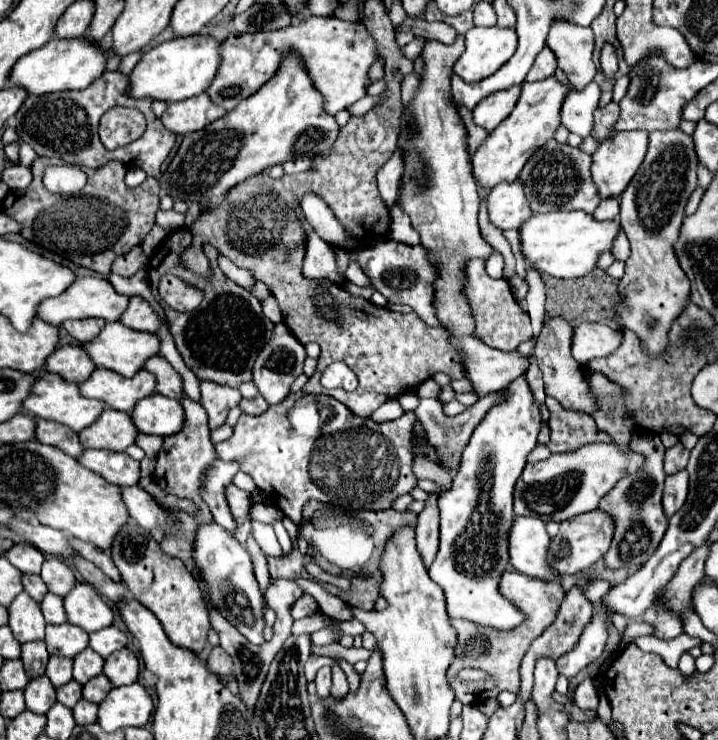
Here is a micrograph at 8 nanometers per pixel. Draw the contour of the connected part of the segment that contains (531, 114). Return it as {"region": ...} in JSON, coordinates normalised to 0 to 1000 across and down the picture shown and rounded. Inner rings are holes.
{"region":[[[766,103],[755,111],[730,111],[727,124],[721,132],[719,146],[696,170],[682,178],[682,184],[671,192],[671,197],[663,203],[657,222],[660,222],[660,238],[674,254],[688,254],[696,246],[713,246],[724,238],[724,230],[735,219],[735,214],[758,197],[758,192],[769,189],[774,176],[780,173],[780,146],[791,130],[794,119],[786,116],[786,111],[774,108],[774,103]]]}

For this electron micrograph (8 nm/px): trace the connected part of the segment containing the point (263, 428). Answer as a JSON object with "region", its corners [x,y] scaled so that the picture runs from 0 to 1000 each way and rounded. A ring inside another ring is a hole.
{"region":[[[409,530],[401,541],[376,549],[373,557],[362,562],[337,559],[326,576],[323,592],[301,600],[301,611],[306,622],[334,624],[334,635],[348,641],[357,657],[379,676],[379,681],[390,684],[396,697],[418,711],[421,686],[432,673],[454,681],[471,681],[471,676],[482,678],[485,673],[524,673],[524,689],[538,689],[546,686],[546,678],[554,670],[577,662],[582,657],[582,646],[574,638],[574,592],[579,589],[577,573],[579,565],[574,557],[565,557],[554,568],[526,573],[518,565],[493,562],[476,543],[454,532]]]}

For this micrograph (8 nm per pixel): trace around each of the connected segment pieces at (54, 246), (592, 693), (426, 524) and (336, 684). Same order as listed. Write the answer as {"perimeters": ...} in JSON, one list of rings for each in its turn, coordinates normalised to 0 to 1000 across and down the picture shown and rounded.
{"perimeters":[[[[50,214],[45,222],[45,249],[22,262],[11,259],[3,273],[3,286],[31,303],[31,319],[56,335],[84,343],[111,359],[128,362],[145,373],[153,370],[156,354],[175,343],[184,332],[195,330],[214,305],[220,284],[220,246],[206,238],[198,249],[178,254],[173,249],[170,219],[150,219],[139,227],[117,227],[123,246],[106,265],[72,262],[61,254],[61,214]]],[[[815,918],[808,927],[802,928],[799,949],[802,949],[811,959],[831,961],[834,942],[825,918]]],[[[602,668],[593,676],[593,689],[585,692],[582,708],[579,708],[579,738],[585,743],[585,751],[591,757],[591,765],[596,768],[602,762],[602,754],[607,754],[613,719],[610,719],[610,686],[607,686],[610,668]]],[[[462,900],[462,943],[474,946],[485,935],[485,919],[474,900]]]]}

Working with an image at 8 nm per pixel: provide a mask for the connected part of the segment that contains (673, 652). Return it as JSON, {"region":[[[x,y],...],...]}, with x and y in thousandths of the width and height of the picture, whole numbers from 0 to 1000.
{"region":[[[953,857],[953,859],[936,862],[936,865],[916,865],[908,859],[894,859],[894,862],[883,862],[880,870],[886,870],[891,878],[905,878],[905,881],[919,884],[933,903],[942,903],[950,881],[955,881],[955,876],[976,873],[978,868],[972,862]]]}

